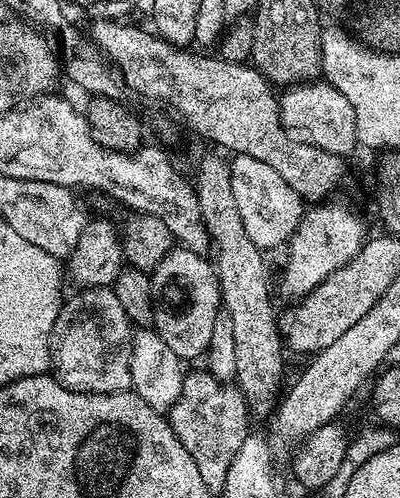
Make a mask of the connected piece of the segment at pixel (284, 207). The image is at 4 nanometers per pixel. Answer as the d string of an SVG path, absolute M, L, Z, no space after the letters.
M239 154L232 159L229 171L231 192L235 192L235 208L239 208L239 220L243 220L243 228L247 236L262 252L268 252L272 246L284 247L301 219L303 199L295 192L295 188L291 188L291 184L287 184L287 180L283 180L283 176L279 176L279 172L274 172L268 164L263 164L263 160L255 160L246 154Z

